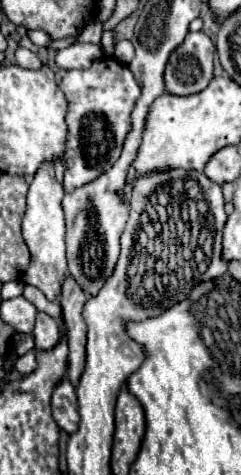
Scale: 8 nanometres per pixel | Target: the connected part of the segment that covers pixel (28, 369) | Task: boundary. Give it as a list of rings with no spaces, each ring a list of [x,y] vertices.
[[[34,349],[34,351],[28,351],[26,355],[18,357],[18,361],[16,361],[16,369],[18,369],[22,375],[30,375],[36,367],[38,367],[38,363],[36,363],[36,349]]]

